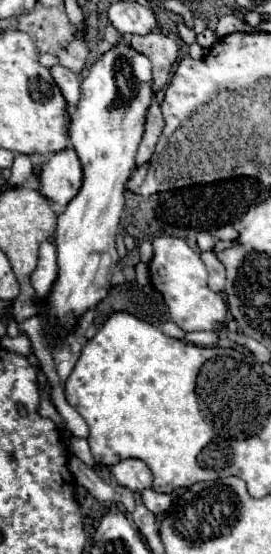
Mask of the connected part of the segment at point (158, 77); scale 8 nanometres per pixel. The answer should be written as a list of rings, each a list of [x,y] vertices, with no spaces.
[[[155,29],[153,33],[147,35],[131,35],[127,45],[137,49],[137,53],[149,57],[153,65],[153,93],[159,93],[171,75],[173,63],[177,61],[179,55],[177,41]]]

